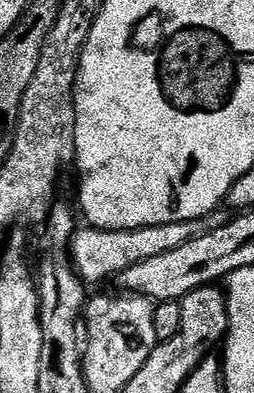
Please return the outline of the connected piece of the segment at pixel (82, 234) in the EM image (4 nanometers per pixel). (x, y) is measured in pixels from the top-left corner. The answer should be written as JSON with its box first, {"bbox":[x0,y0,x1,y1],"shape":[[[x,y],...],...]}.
{"bbox":[72,208,230,286],"shape":[[[227,208],[215,209],[210,215],[190,219],[182,223],[162,223],[154,227],[138,227],[137,229],[94,229],[77,228],[72,236],[72,266],[76,274],[89,286],[99,281],[119,278],[126,267],[134,267],[134,263],[143,263],[145,259],[154,259],[157,255],[166,255],[166,251],[178,251],[182,243],[190,243],[190,239],[198,239],[207,233],[218,231],[230,219]]]}

